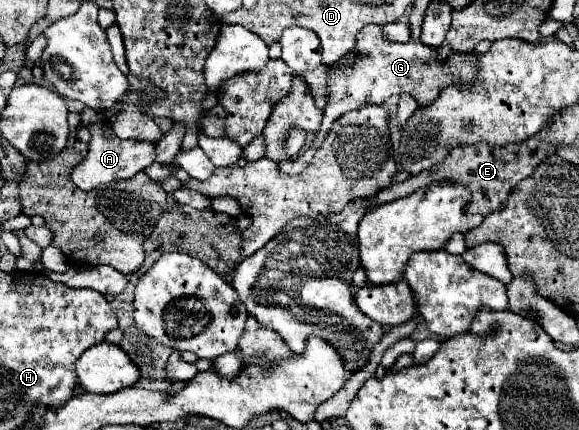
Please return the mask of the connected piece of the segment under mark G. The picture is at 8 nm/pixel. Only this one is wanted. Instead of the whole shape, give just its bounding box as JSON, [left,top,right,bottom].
[277,25,477,175]

